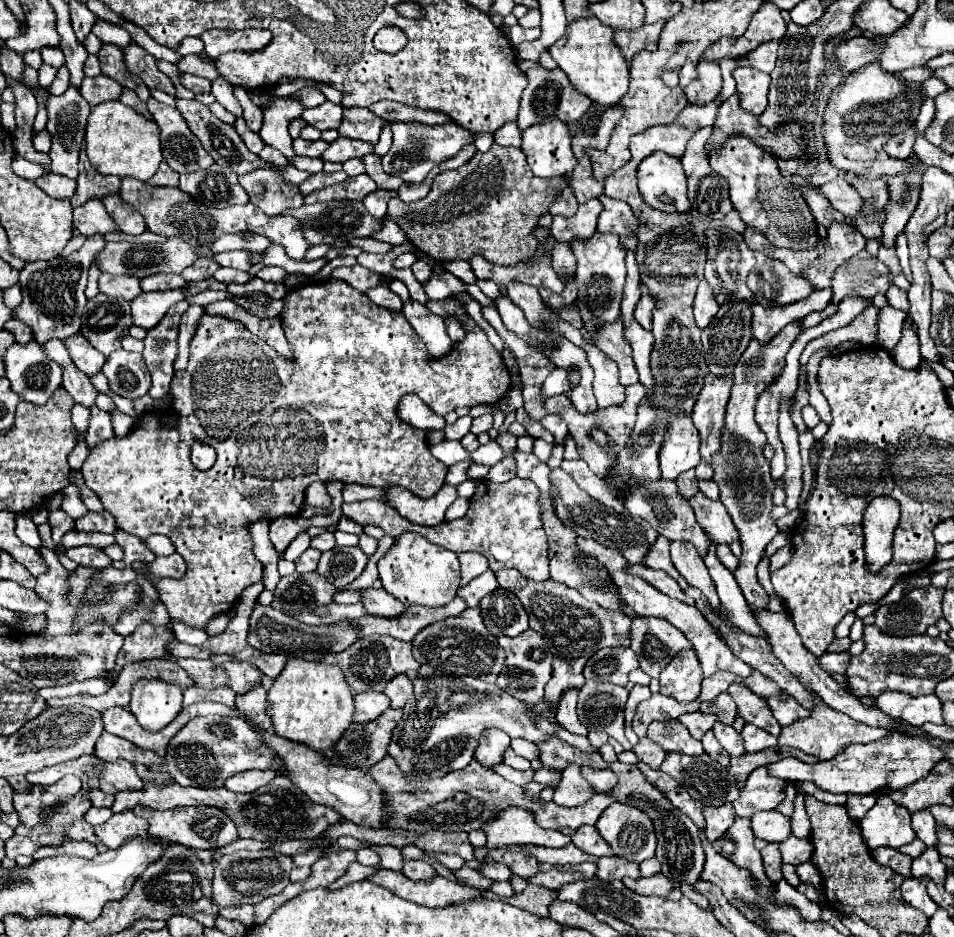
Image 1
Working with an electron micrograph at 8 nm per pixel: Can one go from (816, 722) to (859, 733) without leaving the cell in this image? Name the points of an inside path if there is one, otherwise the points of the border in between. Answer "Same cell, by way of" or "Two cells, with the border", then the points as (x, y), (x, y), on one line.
Same cell, by way of (835, 740)

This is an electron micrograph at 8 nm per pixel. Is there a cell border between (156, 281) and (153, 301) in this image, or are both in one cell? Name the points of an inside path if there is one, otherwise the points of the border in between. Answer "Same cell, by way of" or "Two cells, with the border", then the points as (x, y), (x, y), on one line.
Two cells, with the border (143, 291), (153, 292), (175, 290), (176, 288), (181, 288), (187, 285)

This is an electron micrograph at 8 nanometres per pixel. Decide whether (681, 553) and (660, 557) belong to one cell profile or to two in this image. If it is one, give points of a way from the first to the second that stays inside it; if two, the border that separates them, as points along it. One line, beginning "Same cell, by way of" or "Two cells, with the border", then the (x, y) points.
Two cells, with the border (671, 541), (670, 554), (672, 562), (689, 586)

